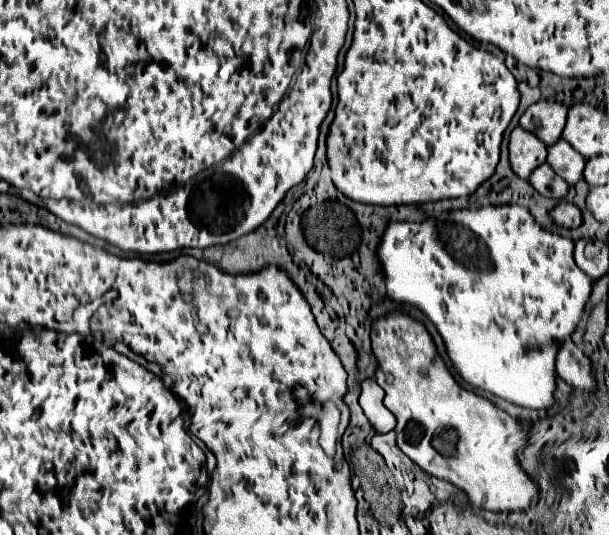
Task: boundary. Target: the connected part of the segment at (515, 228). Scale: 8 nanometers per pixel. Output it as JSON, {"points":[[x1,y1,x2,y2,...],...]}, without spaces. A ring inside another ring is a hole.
{"points":[[485,206,481,210,459,210,459,212,443,212,437,218,429,218,423,224,411,224,411,222,391,222,383,234,383,242,379,246,379,260,385,266,385,276,387,276,387,290,389,298,397,302,409,302,417,308,421,308,427,318,435,324,439,330,449,358,455,364,457,372,471,384,471,386,495,394,507,402,513,402,517,406,531,409,544,409,555,404,555,350,561,346,565,338,571,336,571,332,577,328,577,322,583,316,585,302,591,294,591,278,585,278,577,264,573,262,573,240,551,234,541,230,533,222,533,216,523,208,523,206]]}

